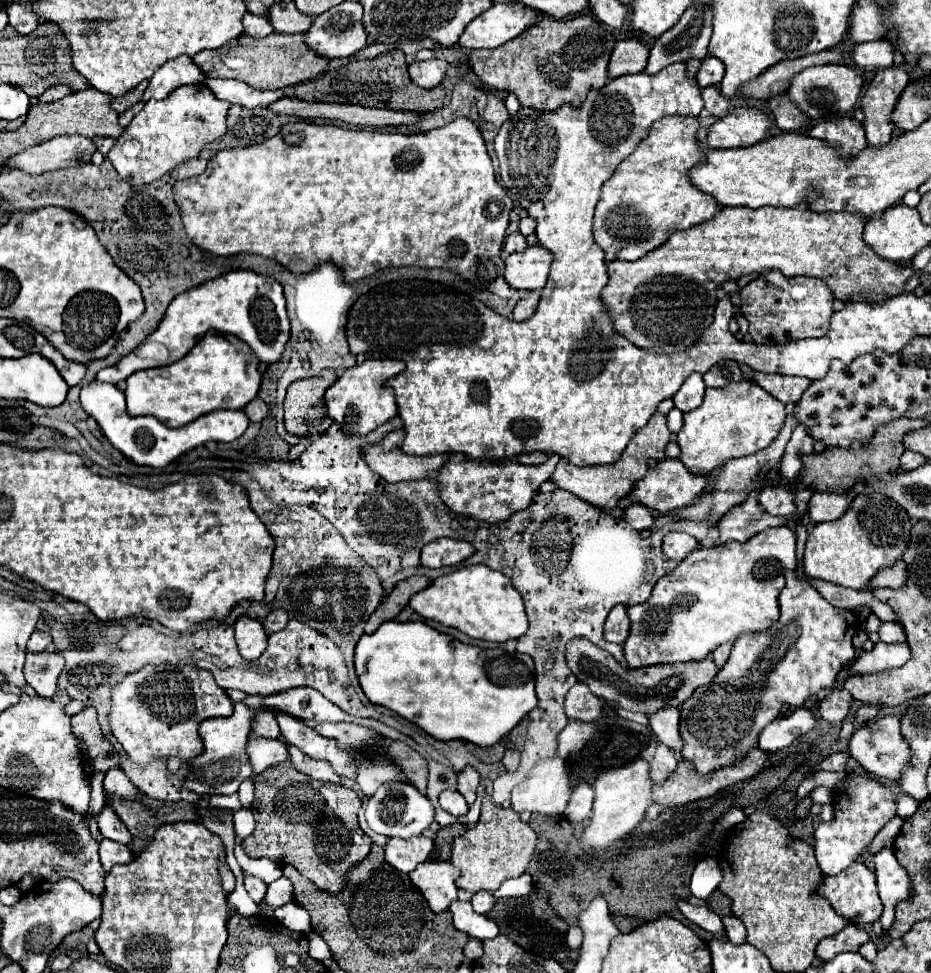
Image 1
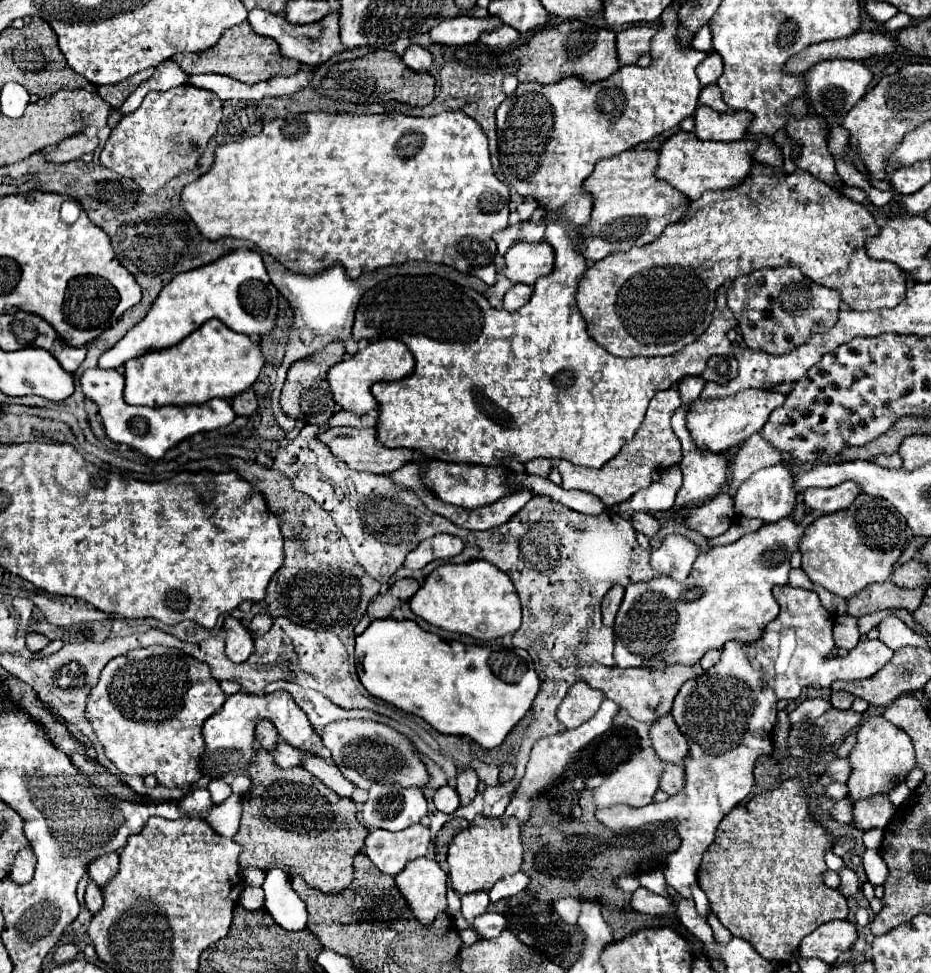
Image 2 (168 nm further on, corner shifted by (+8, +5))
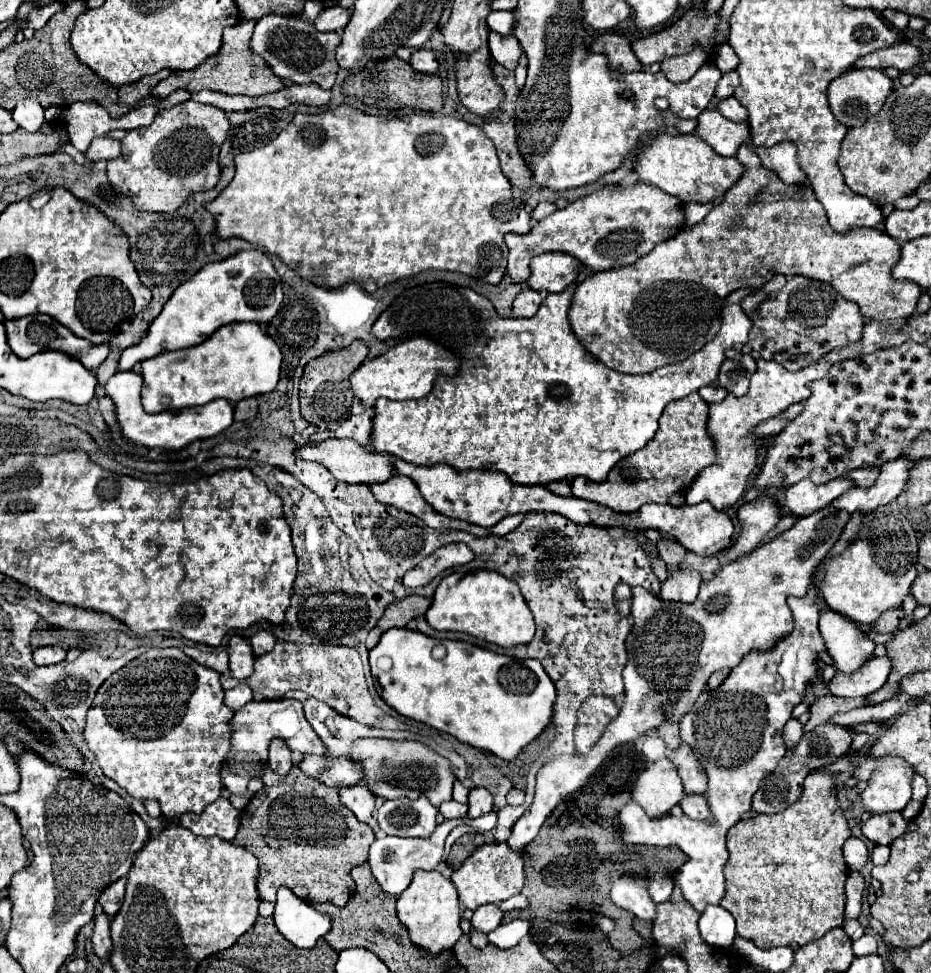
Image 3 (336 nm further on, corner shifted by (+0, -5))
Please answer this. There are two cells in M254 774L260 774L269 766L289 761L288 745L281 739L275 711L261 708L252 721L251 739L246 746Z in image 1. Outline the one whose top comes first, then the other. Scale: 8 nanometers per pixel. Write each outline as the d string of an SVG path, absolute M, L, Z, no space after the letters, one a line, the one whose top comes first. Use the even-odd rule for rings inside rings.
M261 708L257 711L256 716L252 721L251 737L281 739L281 733L279 724L276 721L275 711L265 708Z
M253 738L246 746L254 774L260 774L269 766L289 761L288 745L284 739Z

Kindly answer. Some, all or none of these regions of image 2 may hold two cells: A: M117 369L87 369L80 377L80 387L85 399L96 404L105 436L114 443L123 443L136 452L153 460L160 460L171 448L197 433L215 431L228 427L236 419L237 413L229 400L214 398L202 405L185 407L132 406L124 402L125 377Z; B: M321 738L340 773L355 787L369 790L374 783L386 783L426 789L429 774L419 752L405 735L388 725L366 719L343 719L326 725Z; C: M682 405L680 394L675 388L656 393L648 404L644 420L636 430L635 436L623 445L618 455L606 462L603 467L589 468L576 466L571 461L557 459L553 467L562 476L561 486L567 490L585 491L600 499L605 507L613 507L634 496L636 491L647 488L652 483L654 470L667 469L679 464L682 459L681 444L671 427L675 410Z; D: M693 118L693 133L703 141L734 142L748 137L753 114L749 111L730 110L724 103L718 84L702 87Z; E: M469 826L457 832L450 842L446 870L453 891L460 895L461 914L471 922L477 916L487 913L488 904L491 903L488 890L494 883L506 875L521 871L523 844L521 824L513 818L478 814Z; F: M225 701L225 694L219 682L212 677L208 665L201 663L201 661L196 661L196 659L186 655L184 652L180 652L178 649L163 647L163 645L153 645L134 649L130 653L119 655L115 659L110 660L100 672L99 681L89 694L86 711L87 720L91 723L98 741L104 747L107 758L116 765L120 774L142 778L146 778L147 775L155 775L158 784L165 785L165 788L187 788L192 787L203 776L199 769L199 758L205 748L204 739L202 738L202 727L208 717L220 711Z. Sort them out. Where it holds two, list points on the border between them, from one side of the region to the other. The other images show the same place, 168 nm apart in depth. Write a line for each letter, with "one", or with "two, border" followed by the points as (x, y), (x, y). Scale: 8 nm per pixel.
A: one
B: one
C: one
D: two, border (699, 104), (709, 106), (718, 112), (730, 110)
E: two, border (487, 892), (485, 890), (474, 890), (460, 896)
F: one

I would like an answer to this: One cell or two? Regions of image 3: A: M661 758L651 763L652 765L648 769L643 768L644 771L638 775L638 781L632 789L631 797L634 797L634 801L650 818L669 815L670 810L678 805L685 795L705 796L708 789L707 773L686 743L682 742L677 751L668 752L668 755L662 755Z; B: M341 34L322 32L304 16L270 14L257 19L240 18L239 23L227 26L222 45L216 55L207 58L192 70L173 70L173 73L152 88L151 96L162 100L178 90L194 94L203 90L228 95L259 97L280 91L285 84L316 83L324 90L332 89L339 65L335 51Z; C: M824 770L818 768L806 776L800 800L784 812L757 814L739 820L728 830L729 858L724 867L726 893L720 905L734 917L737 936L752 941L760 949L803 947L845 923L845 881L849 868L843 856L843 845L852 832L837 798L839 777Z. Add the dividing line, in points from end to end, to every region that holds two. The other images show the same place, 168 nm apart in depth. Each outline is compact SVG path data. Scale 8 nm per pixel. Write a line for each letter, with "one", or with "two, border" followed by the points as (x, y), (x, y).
A: two, border (668, 755), (668, 758), (675, 765), (685, 794)
B: two, border (255, 22), (248, 47), (285, 83)
C: one

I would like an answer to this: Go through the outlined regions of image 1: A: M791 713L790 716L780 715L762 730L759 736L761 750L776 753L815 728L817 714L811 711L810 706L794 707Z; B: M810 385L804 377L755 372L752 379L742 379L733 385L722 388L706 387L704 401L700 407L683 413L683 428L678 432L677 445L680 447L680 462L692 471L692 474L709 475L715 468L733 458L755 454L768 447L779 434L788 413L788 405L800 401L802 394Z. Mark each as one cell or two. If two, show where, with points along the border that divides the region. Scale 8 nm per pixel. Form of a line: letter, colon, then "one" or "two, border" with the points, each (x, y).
A: one
B: two, border (750, 379), (769, 392), (787, 406)

